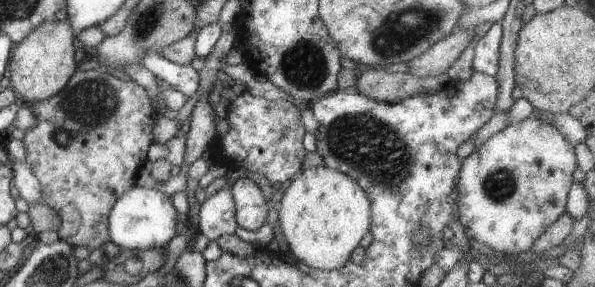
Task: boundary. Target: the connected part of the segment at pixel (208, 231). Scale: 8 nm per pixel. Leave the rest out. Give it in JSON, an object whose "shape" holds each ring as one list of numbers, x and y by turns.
{"shape":[[226,188,215,191,200,203,196,233,213,241,223,233,233,234,237,226,234,218,234,201,231,192]]}

